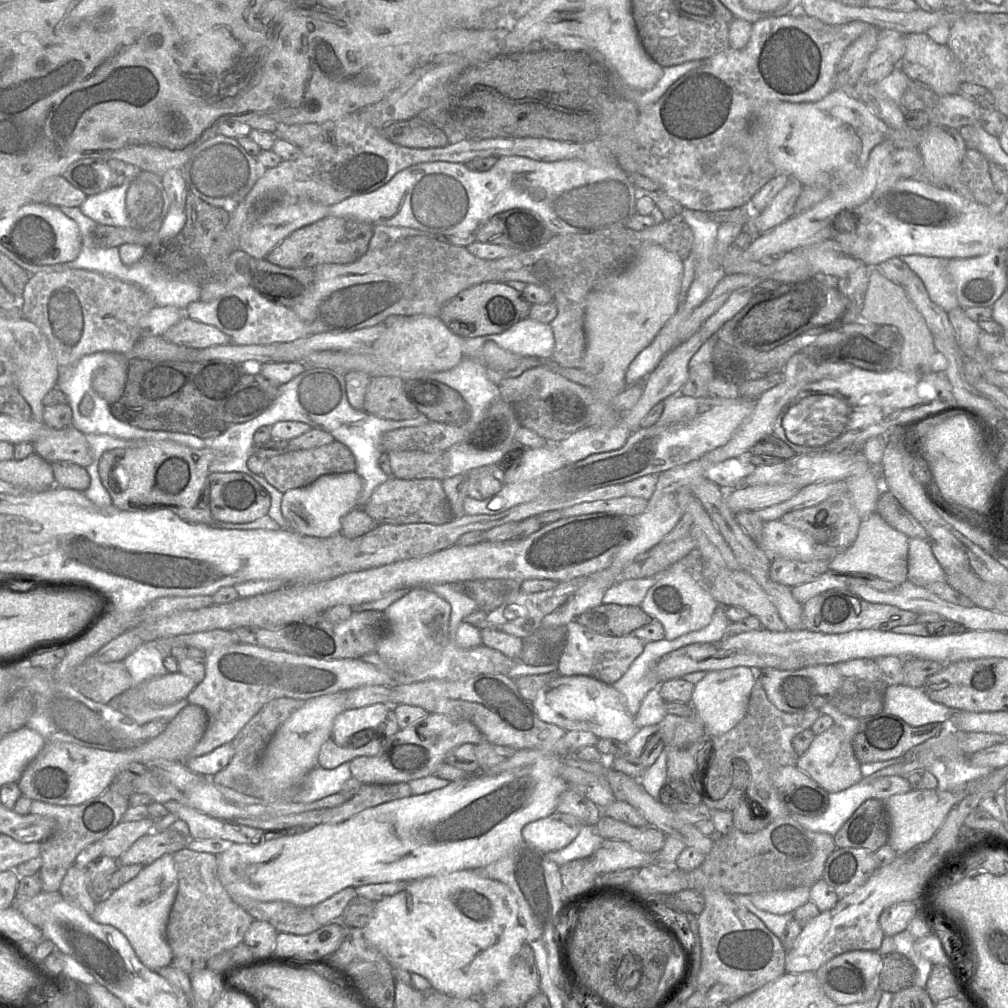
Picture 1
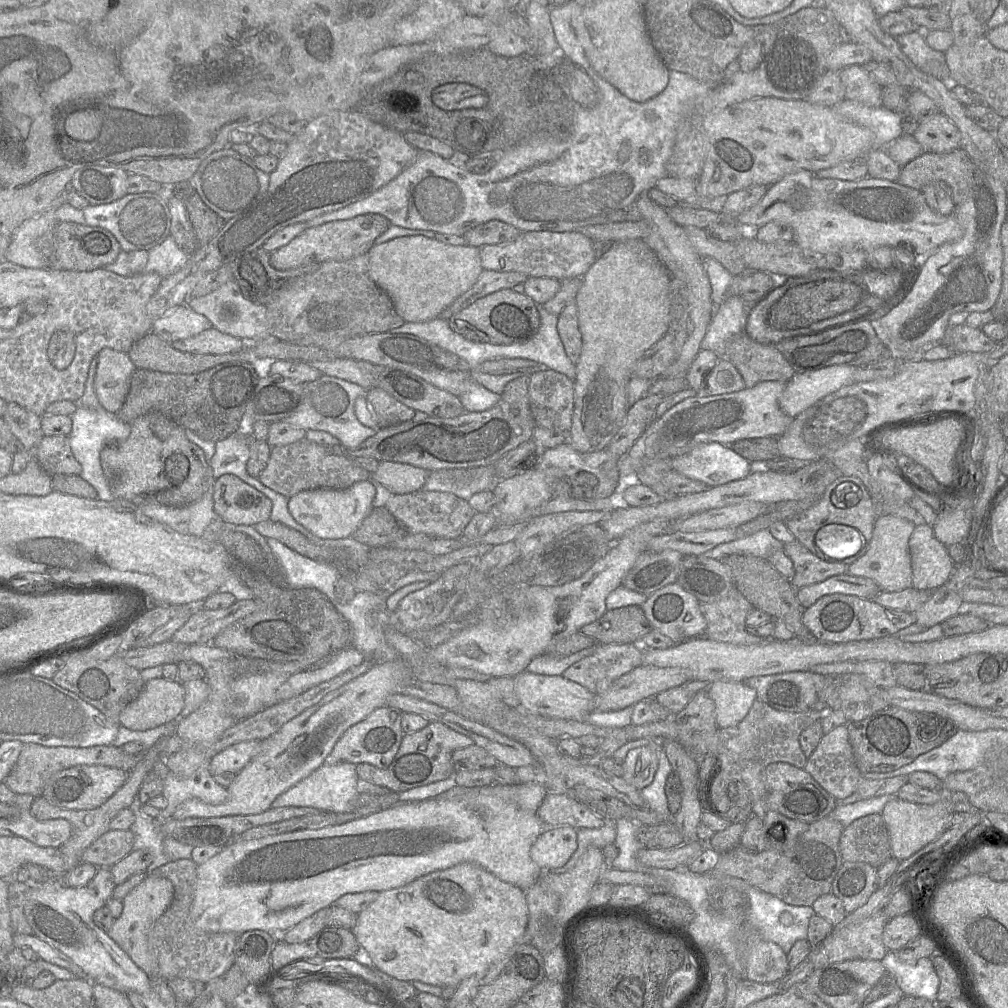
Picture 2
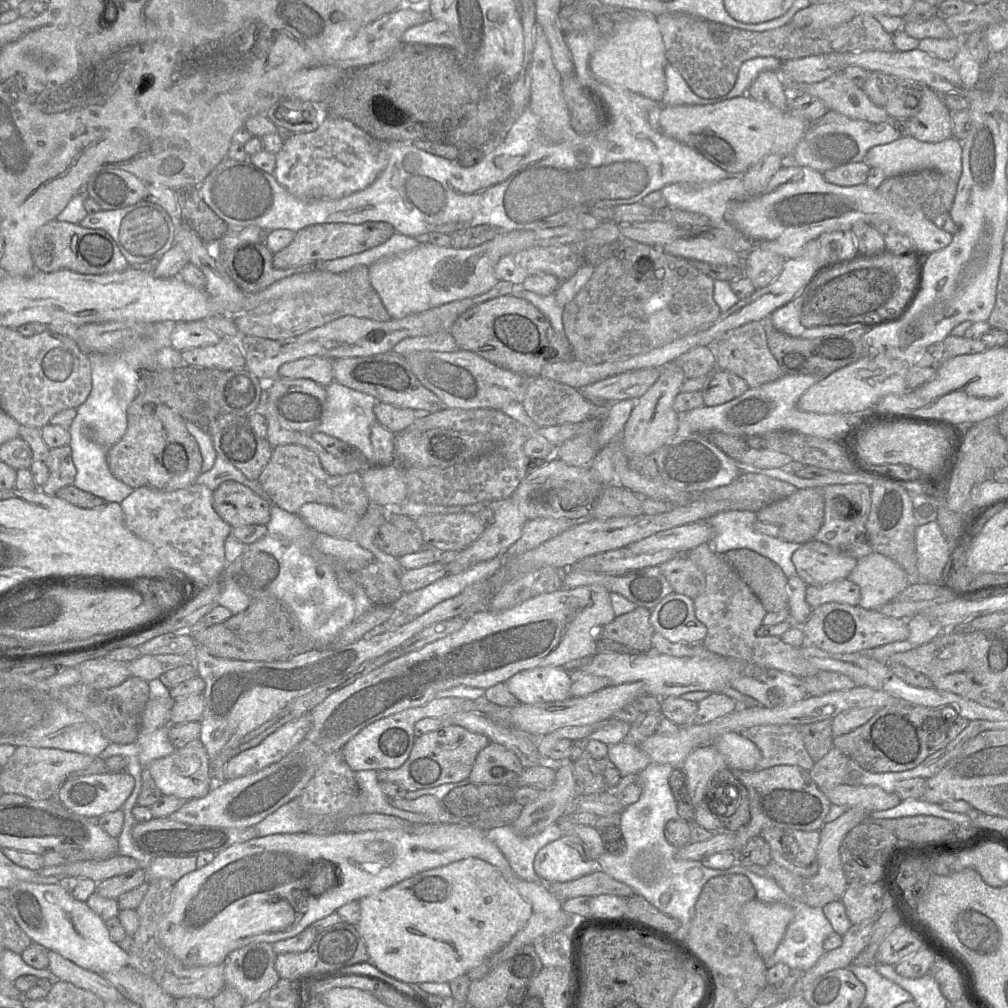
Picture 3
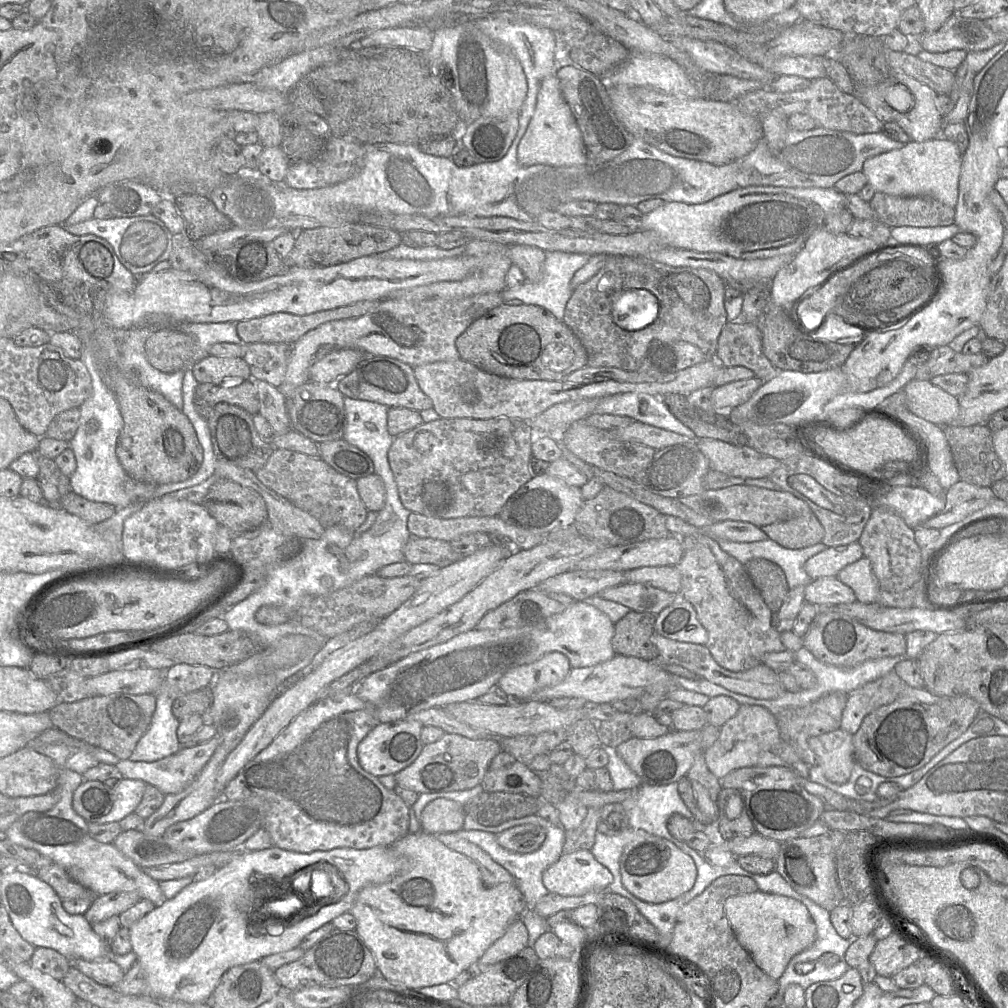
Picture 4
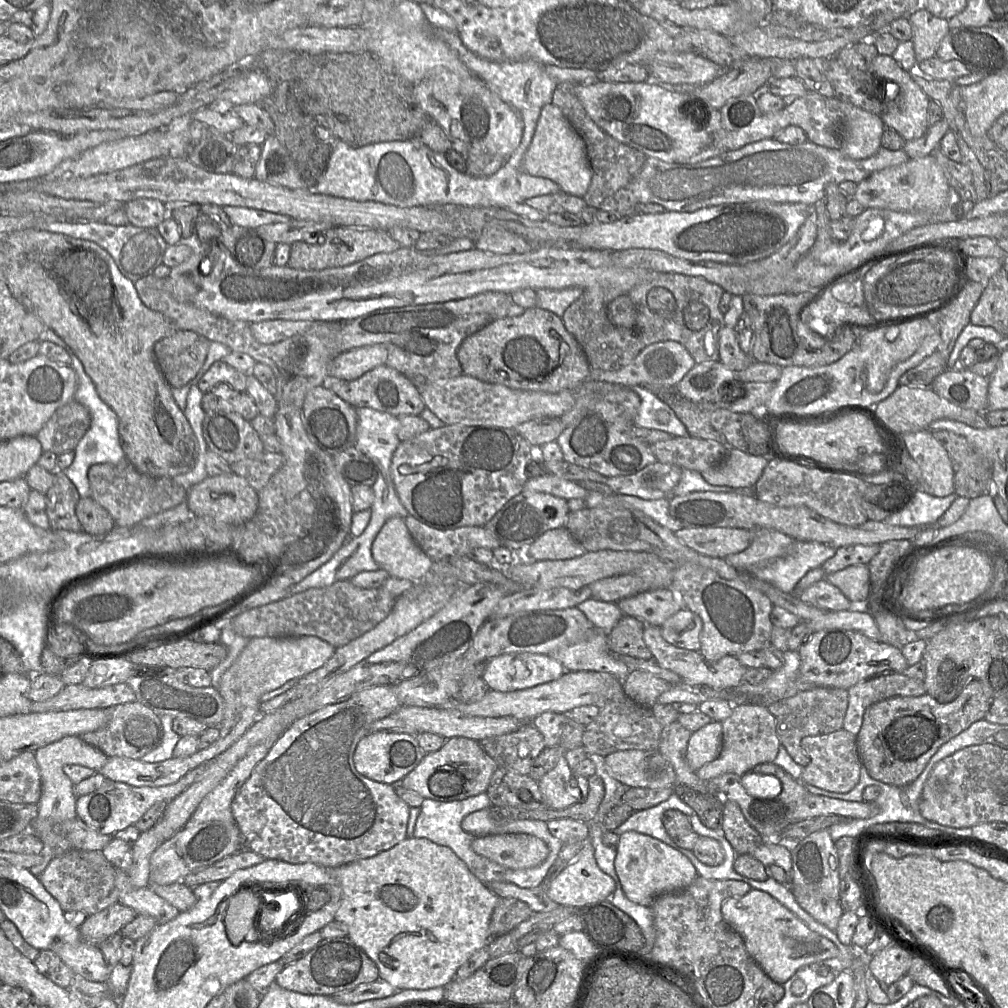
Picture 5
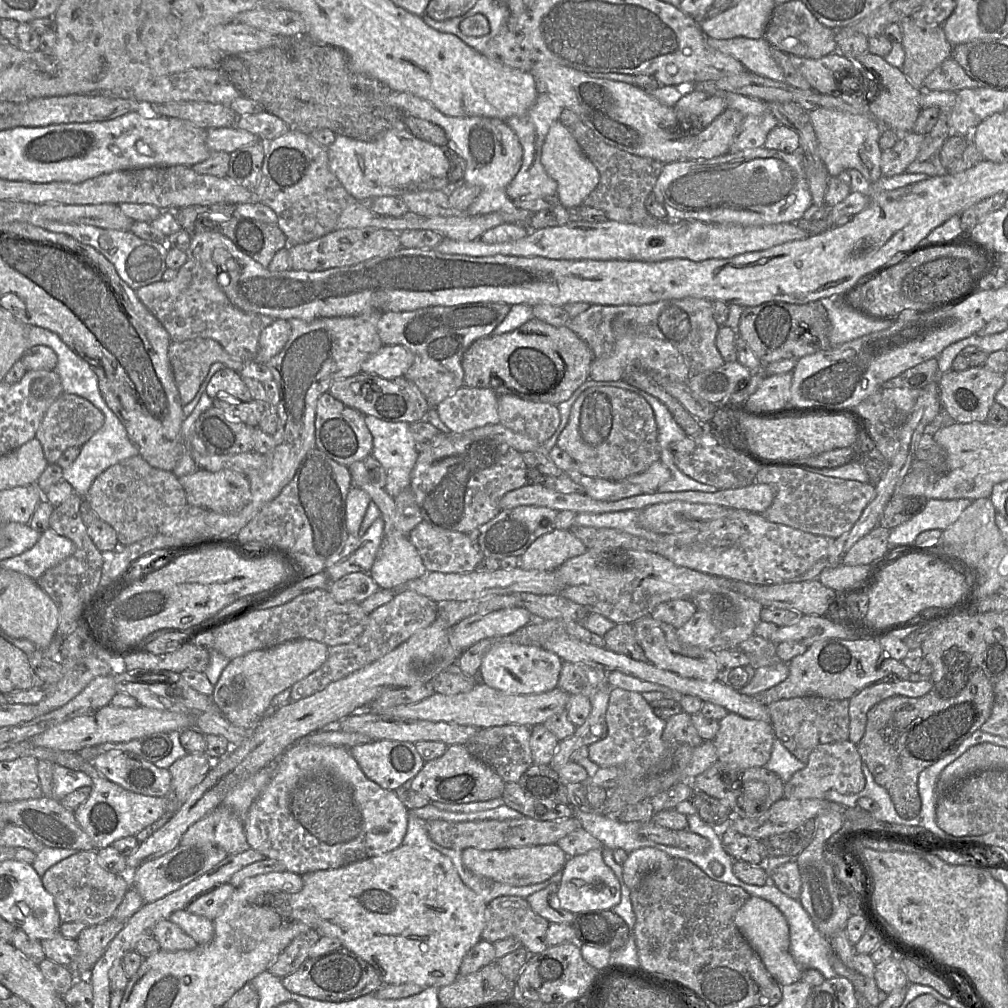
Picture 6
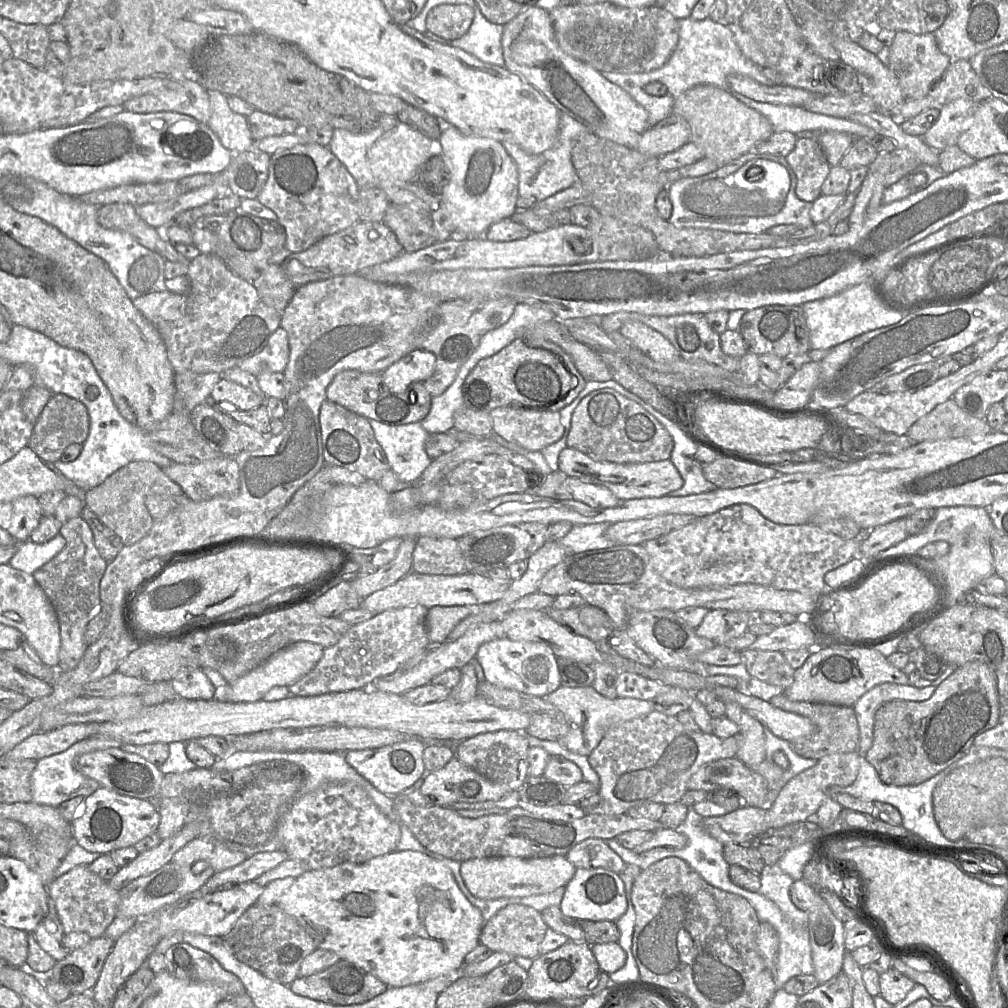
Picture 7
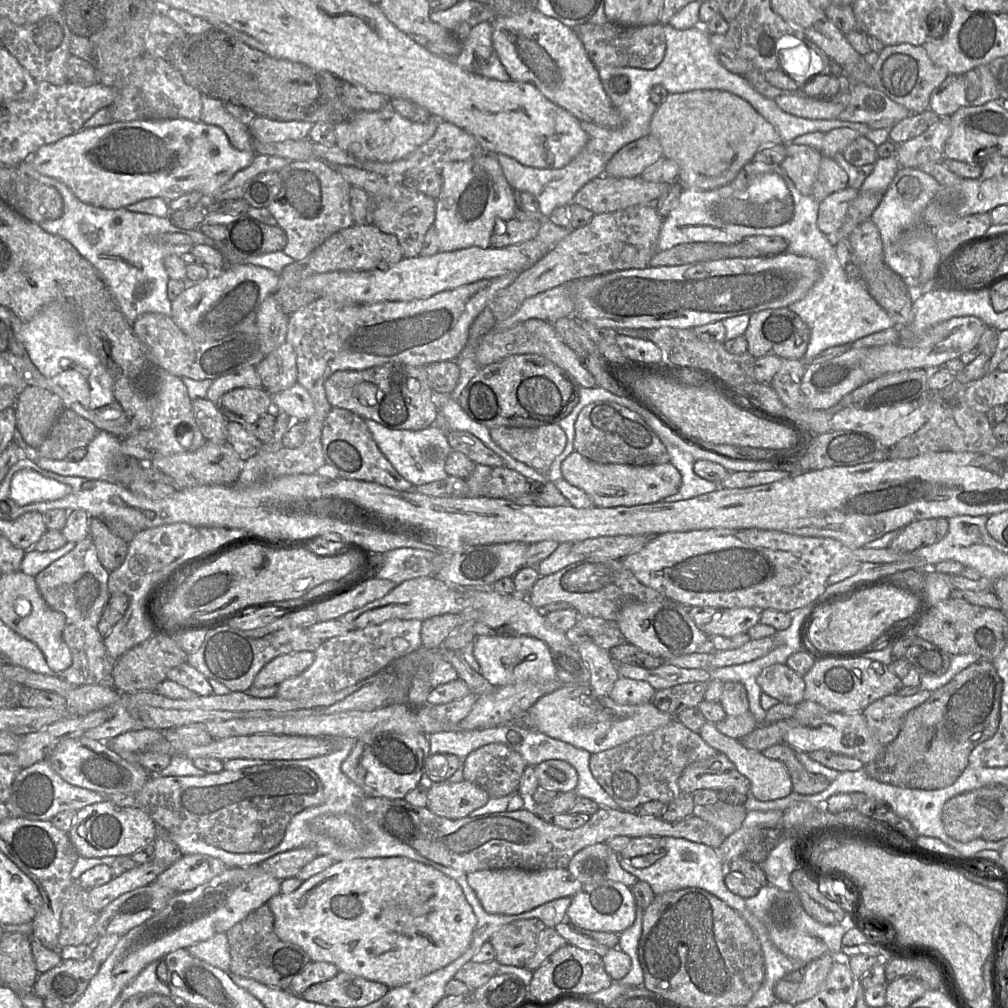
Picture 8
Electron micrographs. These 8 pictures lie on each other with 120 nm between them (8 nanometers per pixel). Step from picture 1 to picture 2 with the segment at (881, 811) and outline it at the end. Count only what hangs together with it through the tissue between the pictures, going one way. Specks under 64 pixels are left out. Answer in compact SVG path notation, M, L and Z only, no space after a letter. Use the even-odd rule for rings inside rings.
M882 814L862 816L845 827L839 851L843 861L865 862L875 868L891 858L890 837Z

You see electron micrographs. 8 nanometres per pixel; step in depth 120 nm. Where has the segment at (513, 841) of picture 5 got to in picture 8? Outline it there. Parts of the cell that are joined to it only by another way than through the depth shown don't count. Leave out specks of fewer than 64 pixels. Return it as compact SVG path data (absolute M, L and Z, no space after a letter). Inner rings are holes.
M518 868L479 870L468 873L466 878L483 908L490 914L502 915L520 914L558 898L573 897L583 886L567 868L536 871Z

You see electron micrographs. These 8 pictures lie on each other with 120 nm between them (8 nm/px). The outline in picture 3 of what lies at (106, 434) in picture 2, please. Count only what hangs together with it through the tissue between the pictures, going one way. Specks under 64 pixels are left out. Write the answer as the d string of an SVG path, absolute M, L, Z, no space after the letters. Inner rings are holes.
M146 344L141 345L140 354L128 354L124 357L124 350L114 353L93 352L89 354L91 365L92 388L89 396L83 404L76 408L77 414L73 419L70 428L70 443L72 460L76 468L74 486L89 492L106 502L120 503L133 492L133 488L123 483L112 475L107 464L107 453L112 446L118 443L127 430L127 410L130 403L143 393L142 372L155 372L161 370L157 364L157 352Z

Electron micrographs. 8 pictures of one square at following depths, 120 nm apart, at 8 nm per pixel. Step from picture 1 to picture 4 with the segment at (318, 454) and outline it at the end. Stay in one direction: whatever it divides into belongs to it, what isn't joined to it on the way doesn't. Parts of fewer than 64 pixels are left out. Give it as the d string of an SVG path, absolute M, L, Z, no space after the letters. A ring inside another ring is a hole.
M274 449L255 475L264 486L310 513L325 527L339 526L355 533L367 518L369 511L360 498L357 481L338 473L322 458Z

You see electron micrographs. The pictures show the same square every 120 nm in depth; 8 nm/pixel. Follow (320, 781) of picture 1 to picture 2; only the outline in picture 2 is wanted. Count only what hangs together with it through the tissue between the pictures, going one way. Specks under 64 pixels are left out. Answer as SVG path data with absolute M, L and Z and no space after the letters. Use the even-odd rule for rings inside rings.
M356 764L323 765L279 795L271 807L313 807L325 812L353 812L359 808L354 807L358 795L357 781Z

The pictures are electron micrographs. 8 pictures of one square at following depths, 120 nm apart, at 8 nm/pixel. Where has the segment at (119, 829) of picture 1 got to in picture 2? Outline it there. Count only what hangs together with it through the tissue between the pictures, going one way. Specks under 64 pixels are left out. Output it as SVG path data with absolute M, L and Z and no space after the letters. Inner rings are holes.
M131 829L109 830L85 849L81 861L110 868L133 851L133 845Z

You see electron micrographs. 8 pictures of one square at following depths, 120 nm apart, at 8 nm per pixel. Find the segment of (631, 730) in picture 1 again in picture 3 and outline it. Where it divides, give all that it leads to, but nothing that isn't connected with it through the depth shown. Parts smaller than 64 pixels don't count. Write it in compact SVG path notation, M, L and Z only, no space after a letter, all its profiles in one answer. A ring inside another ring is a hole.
M562 667L523 670L510 677L505 684L509 692L524 704L563 701L571 697L571 678Z

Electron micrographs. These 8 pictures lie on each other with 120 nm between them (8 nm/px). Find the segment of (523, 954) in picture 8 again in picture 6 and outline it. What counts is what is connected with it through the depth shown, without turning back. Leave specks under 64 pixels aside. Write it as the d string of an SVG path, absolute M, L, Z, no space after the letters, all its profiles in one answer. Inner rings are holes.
M501 896L488 903L485 911L485 928L481 939L490 943L506 938L518 939L522 946L532 954L539 954L548 947L546 933L549 922L538 915L527 900L518 896Z

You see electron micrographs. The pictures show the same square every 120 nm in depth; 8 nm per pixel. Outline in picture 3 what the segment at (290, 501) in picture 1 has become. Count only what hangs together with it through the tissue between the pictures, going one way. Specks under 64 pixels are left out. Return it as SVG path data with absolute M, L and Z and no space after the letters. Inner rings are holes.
M309 502L300 508L298 515L311 529L314 529L316 532L323 533L331 537L353 540L362 548L370 551L377 560L383 563L388 563L395 568L399 567L400 564L398 558L382 551L376 544L376 537L379 529L388 517L388 510L384 506L370 502L365 515L358 520L357 517L351 516L332 506Z

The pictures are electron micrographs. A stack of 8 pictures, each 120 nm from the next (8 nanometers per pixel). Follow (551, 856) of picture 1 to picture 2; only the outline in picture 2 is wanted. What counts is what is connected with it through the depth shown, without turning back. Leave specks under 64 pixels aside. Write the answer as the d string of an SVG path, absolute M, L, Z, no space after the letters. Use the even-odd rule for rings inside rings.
M607 822L599 828L579 828L577 829L578 846L568 862L562 867L544 871L552 873L565 873L571 871L588 848L597 847L603 849L607 845L614 843L615 837L616 829L613 822Z

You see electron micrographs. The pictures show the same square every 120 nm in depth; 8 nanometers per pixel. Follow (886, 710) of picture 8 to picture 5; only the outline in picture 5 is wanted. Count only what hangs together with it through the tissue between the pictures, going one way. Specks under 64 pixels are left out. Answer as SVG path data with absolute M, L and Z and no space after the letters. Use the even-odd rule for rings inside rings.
M903 673L880 674L863 680L848 690L849 703L843 729L857 736L868 707L895 696L921 696L926 694L923 681L912 679Z

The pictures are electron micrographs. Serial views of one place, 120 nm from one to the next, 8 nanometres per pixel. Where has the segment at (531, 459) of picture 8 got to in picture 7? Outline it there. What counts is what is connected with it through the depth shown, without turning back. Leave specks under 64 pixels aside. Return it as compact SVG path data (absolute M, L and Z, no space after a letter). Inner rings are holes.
M498 407L490 412L494 432L529 451L540 451L564 434L560 413L518 407Z

